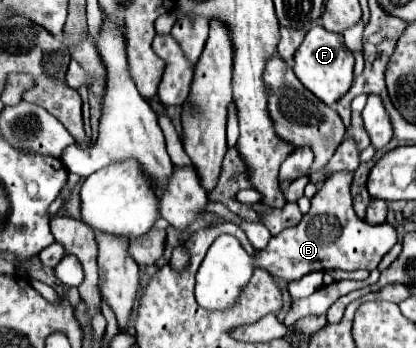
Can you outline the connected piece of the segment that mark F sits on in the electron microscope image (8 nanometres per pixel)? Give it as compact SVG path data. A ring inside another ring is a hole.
M315 25L307 31L301 47L297 49L293 71L313 95L317 95L327 105L333 105L349 91L353 83L353 55L345 47L341 33L331 33L325 27Z

